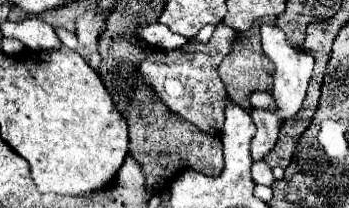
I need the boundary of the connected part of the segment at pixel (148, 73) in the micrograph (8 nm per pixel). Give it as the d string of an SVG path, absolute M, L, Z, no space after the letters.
M220 24L214 30L210 42L202 44L188 40L182 48L176 50L158 50L150 54L142 64L142 78L156 90L158 98L184 120L196 124L202 132L218 136L224 126L224 108L226 108L226 86L218 78L218 66L232 52L236 40L236 30L226 24Z

